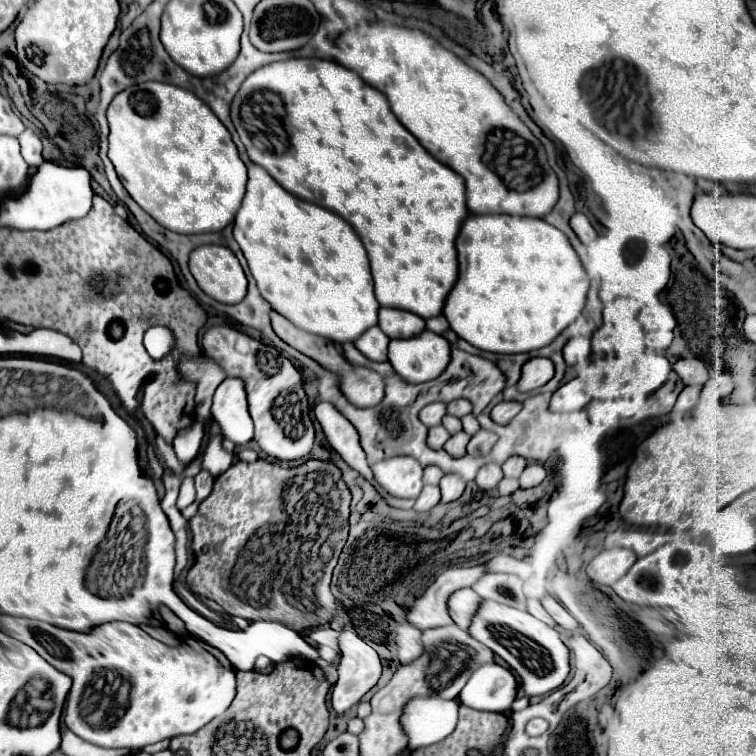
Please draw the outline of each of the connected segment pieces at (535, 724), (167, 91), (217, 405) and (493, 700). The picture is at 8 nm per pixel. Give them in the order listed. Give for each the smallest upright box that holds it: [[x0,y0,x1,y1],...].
[[527,719,549,737],[107,83,247,233],[211,377,253,445],[459,663,519,713]]

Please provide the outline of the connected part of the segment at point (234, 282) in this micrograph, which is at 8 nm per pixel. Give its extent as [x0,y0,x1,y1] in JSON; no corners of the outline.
[189,245,247,303]

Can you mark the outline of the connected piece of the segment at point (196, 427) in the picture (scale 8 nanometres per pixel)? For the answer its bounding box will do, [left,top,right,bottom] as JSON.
[173,423,205,463]

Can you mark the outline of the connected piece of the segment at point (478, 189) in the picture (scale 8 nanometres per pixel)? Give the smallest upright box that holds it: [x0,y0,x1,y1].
[333,21,559,217]

